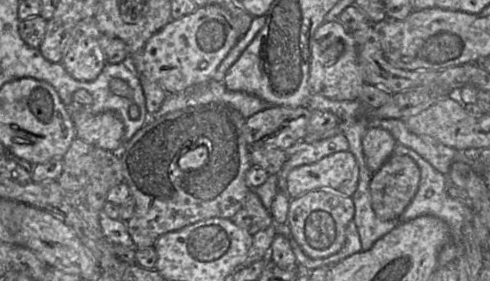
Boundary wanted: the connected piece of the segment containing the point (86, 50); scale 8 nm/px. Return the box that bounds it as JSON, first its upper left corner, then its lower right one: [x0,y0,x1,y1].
[61,17,107,81]

